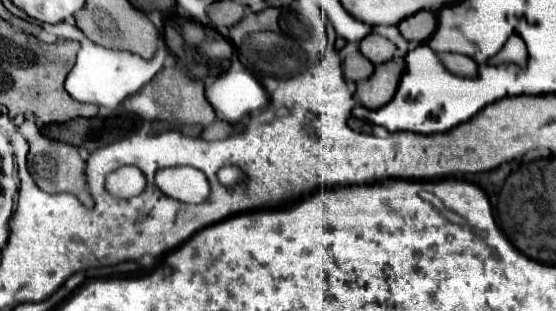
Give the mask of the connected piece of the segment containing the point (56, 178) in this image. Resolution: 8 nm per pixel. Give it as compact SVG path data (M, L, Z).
M25 120L21 126L19 126L19 132L21 136L29 142L29 174L33 176L35 184L47 192L47 194L59 194L59 192L69 192L73 196L79 198L79 202L85 206L85 208L93 208L93 198L89 194L89 188L87 188L87 180L85 180L85 162L81 160L79 152L75 146L71 144L63 144L63 142L57 142L57 140L49 140L45 138L43 134L39 134L39 128L35 126L33 120Z

